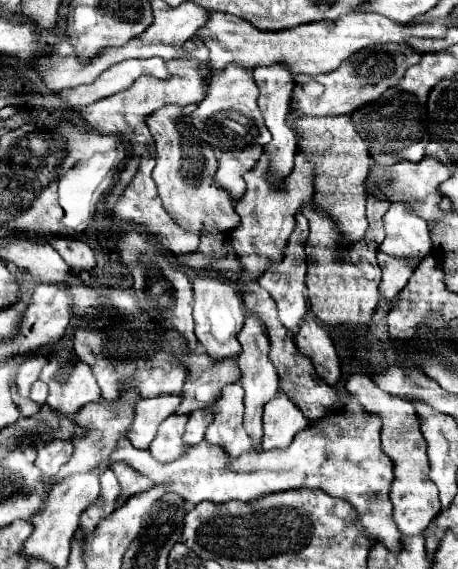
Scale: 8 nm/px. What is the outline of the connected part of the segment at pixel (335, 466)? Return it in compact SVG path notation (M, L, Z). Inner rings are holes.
M347 393L345 405L339 409L339 413L323 417L305 431L297 433L287 449L249 451L249 455L245 453L241 459L229 465L221 447L201 441L199 445L187 447L187 453L181 459L163 465L157 463L149 451L135 449L129 439L121 439L113 451L113 461L125 461L143 475L151 477L155 483L171 483L175 493L191 505L201 501L225 503L231 499L253 501L265 493L279 493L299 487L321 489L327 495L339 497L353 505L357 525L363 527L369 537L383 541L383 545L391 551L399 551L401 533L393 523L393 507L389 501L393 463L379 447L379 431L381 419L375 413L365 411L353 393Z

